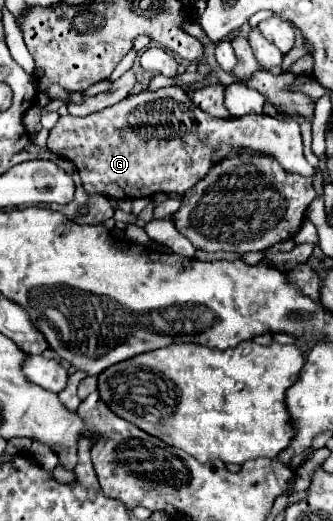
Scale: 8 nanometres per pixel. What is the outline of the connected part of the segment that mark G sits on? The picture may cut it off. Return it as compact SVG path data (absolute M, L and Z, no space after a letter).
M180 85L144 91L142 95L128 95L120 103L88 117L60 117L50 129L48 149L76 165L86 193L108 195L108 199L140 199L166 191L184 195L214 163L244 149L272 153L290 173L316 175L316 167L302 153L300 127L288 117L212 117L200 111Z

